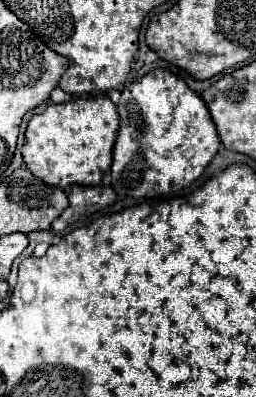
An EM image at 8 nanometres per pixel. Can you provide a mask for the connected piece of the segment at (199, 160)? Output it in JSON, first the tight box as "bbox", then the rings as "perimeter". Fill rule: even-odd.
{"bbox":[110,69,220,199],"perimeter":[[[152,69],[142,79],[128,85],[120,97],[118,115],[120,115],[120,133],[114,145],[110,185],[122,197],[136,197],[136,199],[156,197],[184,189],[202,175],[206,165],[218,153],[220,137],[218,131],[214,129],[214,121],[206,109],[206,103],[196,91],[192,91],[186,85],[184,79],[180,79],[168,69]]]}

